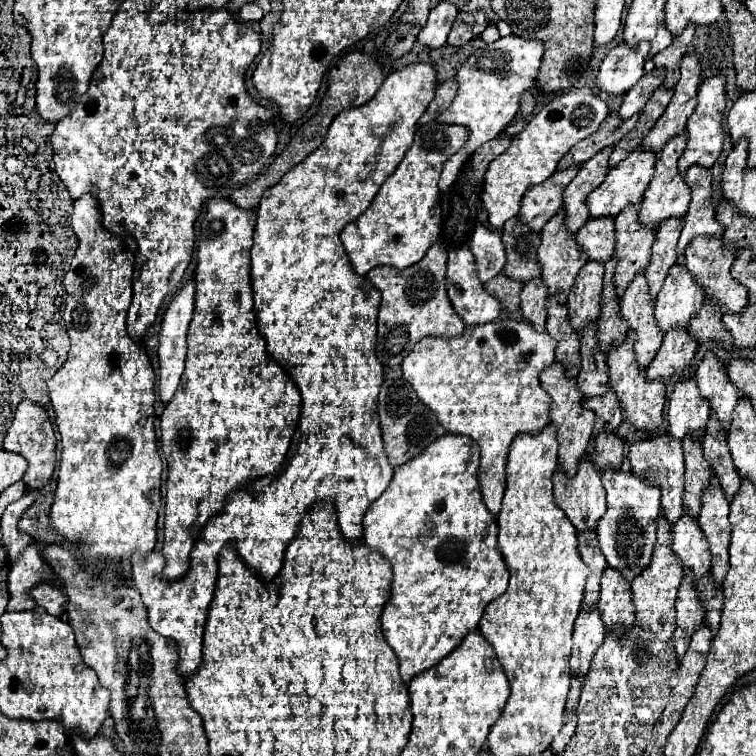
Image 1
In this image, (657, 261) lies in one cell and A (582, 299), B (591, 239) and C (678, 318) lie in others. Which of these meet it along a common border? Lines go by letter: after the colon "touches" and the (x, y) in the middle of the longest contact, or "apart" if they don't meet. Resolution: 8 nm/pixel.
A: apart
B: apart
C: touches (663, 282)

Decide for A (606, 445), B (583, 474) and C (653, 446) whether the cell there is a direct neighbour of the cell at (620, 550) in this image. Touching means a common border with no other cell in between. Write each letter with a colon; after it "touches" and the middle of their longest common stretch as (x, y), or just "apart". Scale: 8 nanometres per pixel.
A: touches (611, 468)
B: touches (606, 500)
C: touches (650, 485)

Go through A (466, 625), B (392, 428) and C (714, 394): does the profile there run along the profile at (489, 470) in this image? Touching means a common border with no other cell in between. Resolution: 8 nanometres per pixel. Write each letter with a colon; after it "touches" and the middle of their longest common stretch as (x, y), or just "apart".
A: touches (477, 469)
B: touches (423, 403)
C: apart

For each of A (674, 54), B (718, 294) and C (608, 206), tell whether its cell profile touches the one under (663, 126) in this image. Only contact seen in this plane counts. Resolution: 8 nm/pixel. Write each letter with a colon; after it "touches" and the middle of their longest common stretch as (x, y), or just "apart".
A: touches (679, 69)
B: apart
C: touches (647, 151)

